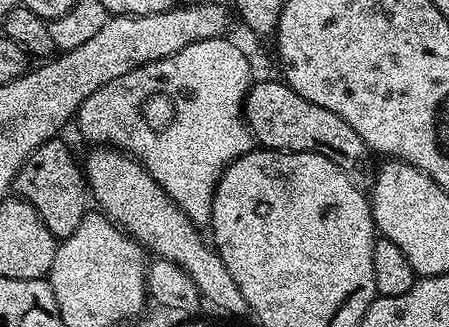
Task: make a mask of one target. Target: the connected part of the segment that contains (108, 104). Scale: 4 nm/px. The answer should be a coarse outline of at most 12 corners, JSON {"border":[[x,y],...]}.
{"border":[[202,39],[98,87],[74,118],[197,227],[254,148],[247,55]]}

